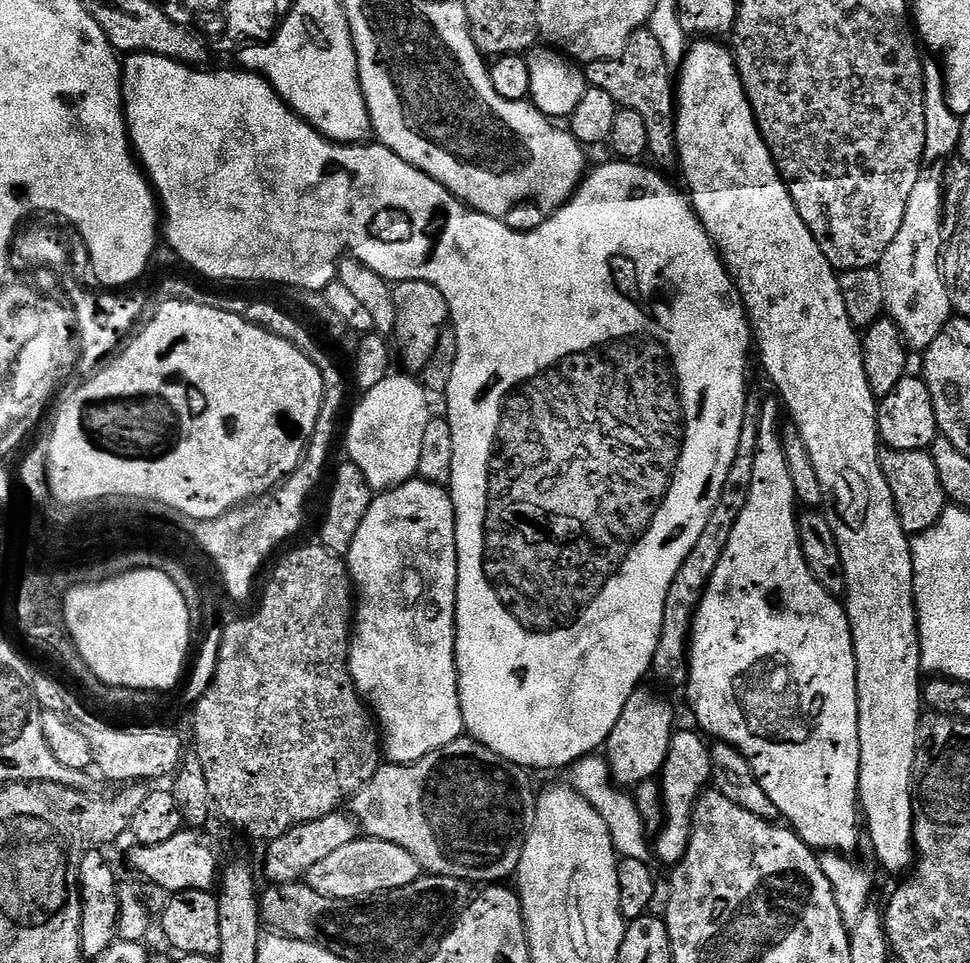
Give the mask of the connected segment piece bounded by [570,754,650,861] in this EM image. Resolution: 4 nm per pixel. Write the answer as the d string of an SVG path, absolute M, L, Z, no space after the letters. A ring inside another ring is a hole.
M600 754L584 756L571 765L571 772L570 786L578 794L582 794L582 798L586 798L586 802L590 802L594 810L598 810L598 814L602 814L612 832L617 853L625 860L647 861L650 856L650 832L648 836L647 830L644 829L644 816L640 813L639 806L627 796L629 793L612 779L607 759Z

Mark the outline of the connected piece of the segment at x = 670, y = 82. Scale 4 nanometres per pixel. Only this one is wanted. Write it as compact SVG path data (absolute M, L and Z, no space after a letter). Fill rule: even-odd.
M635 32L630 42L626 42L626 50L618 60L599 60L589 64L584 68L584 77L591 87L606 90L617 106L634 110L641 116L646 122L646 134L650 138L648 156L656 159L655 163L661 169L677 167L674 76L666 62L666 54L662 54L658 38L654 38L652 32Z

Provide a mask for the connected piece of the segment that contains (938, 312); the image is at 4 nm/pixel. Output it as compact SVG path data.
M924 174L910 193L906 218L902 218L902 226L898 234L894 234L894 242L890 242L878 265L882 290L886 293L884 307L887 315L896 323L898 330L902 330L904 343L912 350L928 348L954 316L942 267L945 244L944 188L938 177Z

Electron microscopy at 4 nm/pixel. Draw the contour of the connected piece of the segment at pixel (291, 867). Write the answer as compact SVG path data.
M340 810L331 812L314 822L294 826L286 830L286 834L271 840L267 845L268 853L264 856L264 872L269 876L269 881L272 884L295 884L303 881L318 862L357 840L358 825L351 815L343 816L344 814Z

